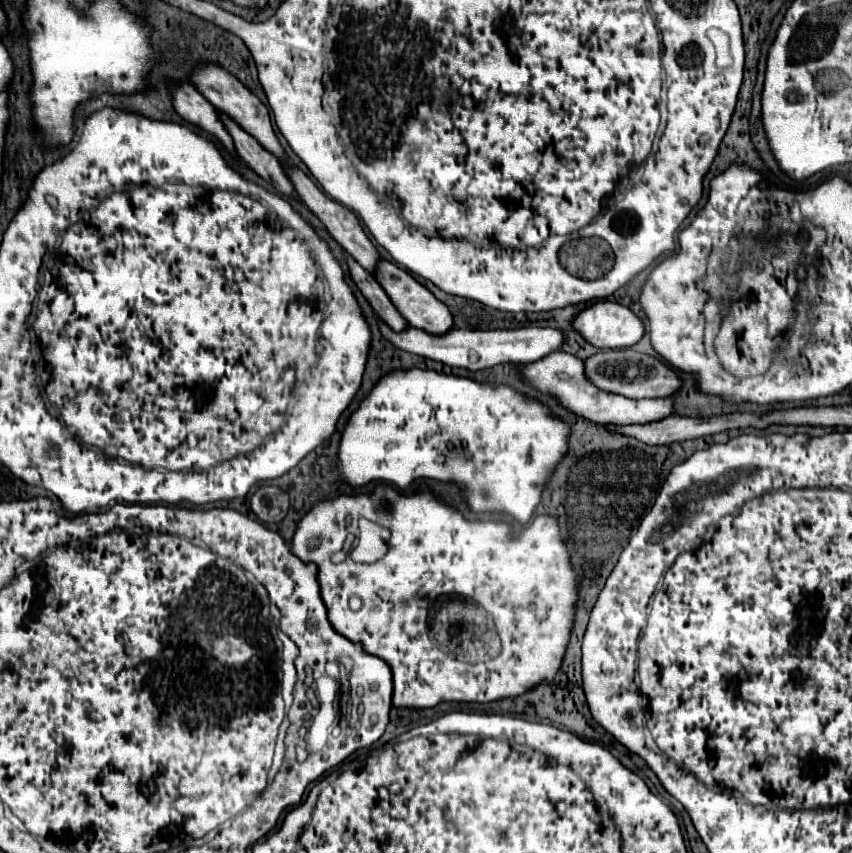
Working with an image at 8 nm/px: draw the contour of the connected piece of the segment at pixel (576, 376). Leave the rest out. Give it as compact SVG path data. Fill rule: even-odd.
M555 351L551 355L547 355L545 359L537 361L537 363L529 363L525 365L523 377L527 383L531 383L533 387L537 387L539 391L545 393L553 393L555 397L559 397L559 401L571 409L573 413L583 415L585 419L599 423L599 425L645 425L645 423L653 423L657 419L669 417L675 413L675 403L673 397L665 397L665 399L627 399L621 397L617 393L605 393L603 389L597 389L589 377L585 377L585 363L577 357L573 357L571 353L565 351Z

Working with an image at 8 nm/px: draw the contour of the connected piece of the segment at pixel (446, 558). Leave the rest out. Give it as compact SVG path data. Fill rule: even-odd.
M377 487L373 495L341 495L333 501L315 505L301 519L291 549L301 561L317 563L321 597L327 605L331 625L347 639L361 641L367 653L373 653L391 665L395 707L425 709L435 707L441 701L489 703L501 697L517 697L543 679L553 679L561 667L577 603L577 579L569 563L567 547L559 535L557 521L551 517L535 517L525 529L513 531L507 523L467 519L461 509L441 503L425 487L415 495L399 495L391 487ZM383 501L389 505L383 507ZM361 517L389 529L389 553L371 565L353 563L353 559L333 563L331 555L341 551L347 535L353 531L353 523L359 523ZM451 593L473 599L493 617L501 639L501 653L495 659L463 663L451 659L431 643L427 619L429 607L437 597Z

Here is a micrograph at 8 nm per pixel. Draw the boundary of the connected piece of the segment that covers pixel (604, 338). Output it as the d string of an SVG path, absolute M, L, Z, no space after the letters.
M599 301L581 311L573 327L599 349L627 349L645 335L643 321L625 305Z

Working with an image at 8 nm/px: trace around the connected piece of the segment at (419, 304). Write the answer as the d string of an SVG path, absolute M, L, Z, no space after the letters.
M381 257L377 261L377 265L375 265L375 273L373 275L375 275L377 283L389 293L389 299L395 303L397 311L401 315L405 315L405 319L409 321L409 325L419 327L419 329L425 329L427 333L437 333L437 335L439 333L445 333L445 329L453 327L453 319L451 319L449 309L441 301L437 301L427 291L427 287L423 287L421 283L417 283L405 269L397 267L395 263L391 263L391 261L387 261L387 259Z

